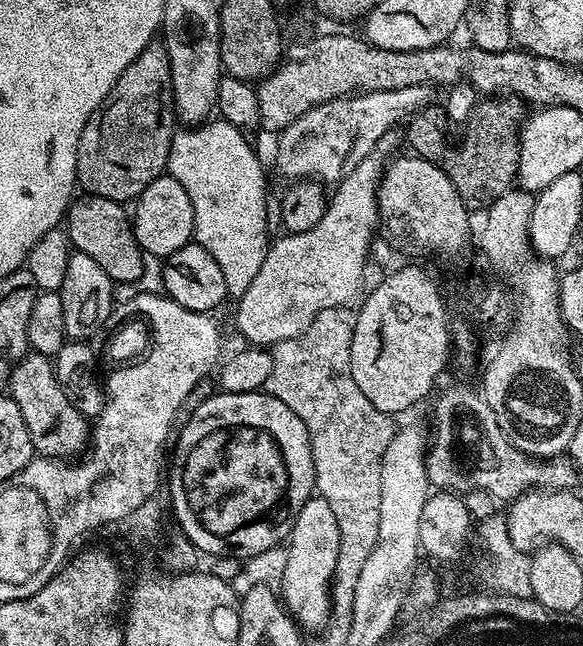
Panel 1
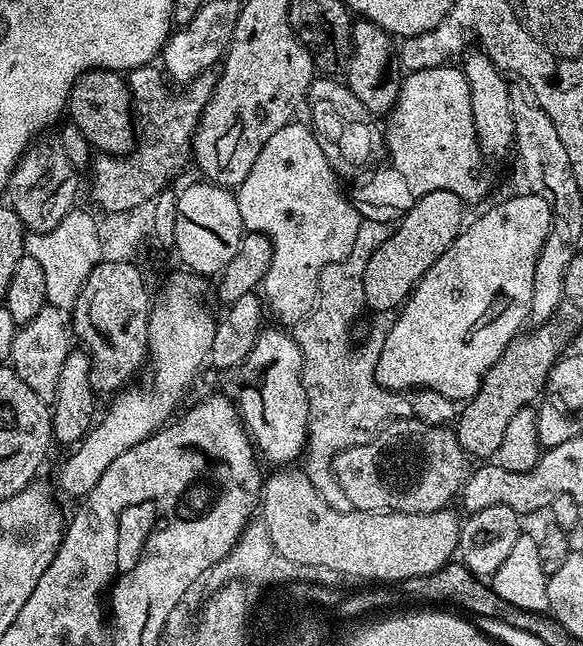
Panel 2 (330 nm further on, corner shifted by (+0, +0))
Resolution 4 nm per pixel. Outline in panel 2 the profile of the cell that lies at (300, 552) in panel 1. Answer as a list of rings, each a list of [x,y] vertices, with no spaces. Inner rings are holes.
[[[280,326],[271,327],[265,327],[257,334],[248,357],[238,368],[241,380],[238,411],[257,453],[263,459],[265,456],[272,466],[292,466],[299,456],[301,459],[305,455],[308,447],[308,399],[302,382],[302,350],[296,345],[296,337],[291,331]]]

